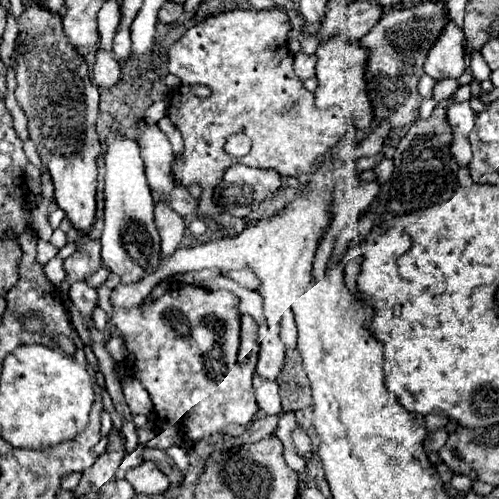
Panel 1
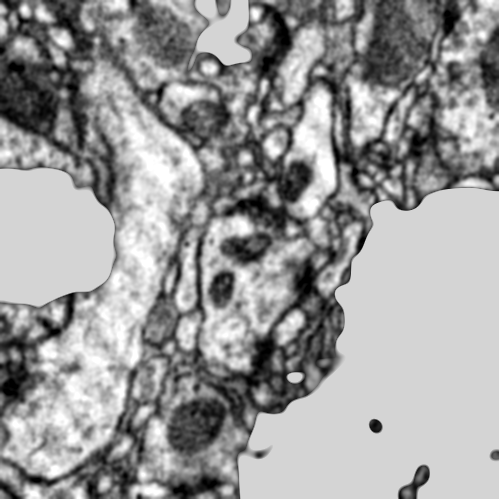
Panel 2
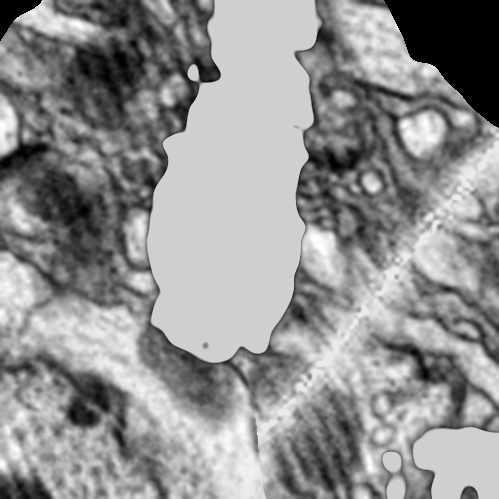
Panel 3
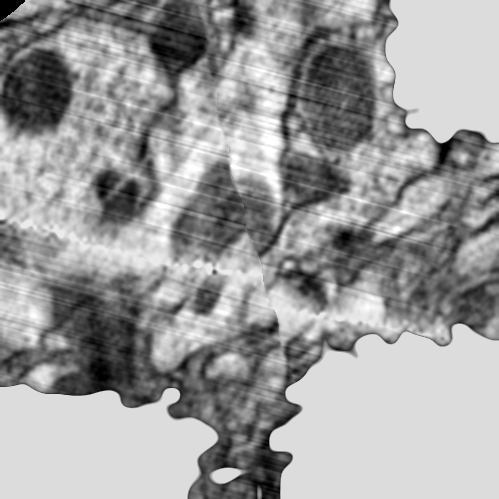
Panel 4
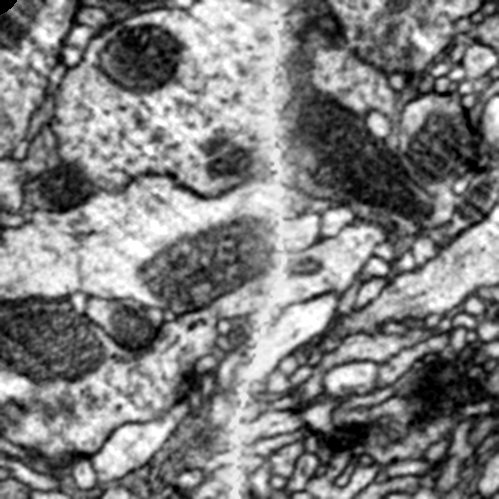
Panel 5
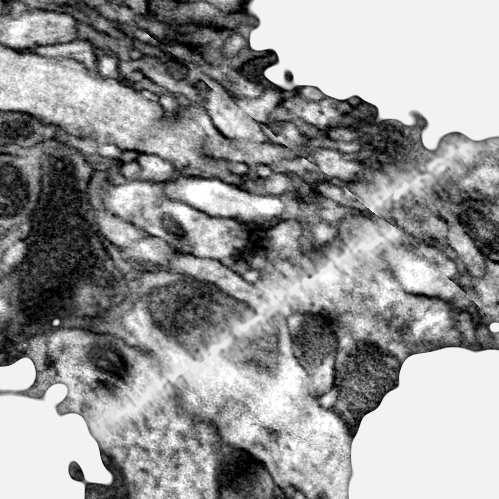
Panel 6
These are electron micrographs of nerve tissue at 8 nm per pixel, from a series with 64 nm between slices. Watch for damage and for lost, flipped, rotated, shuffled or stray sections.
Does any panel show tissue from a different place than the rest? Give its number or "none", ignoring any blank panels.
none

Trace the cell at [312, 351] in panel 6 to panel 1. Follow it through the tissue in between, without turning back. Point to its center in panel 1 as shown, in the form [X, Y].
[242, 189]

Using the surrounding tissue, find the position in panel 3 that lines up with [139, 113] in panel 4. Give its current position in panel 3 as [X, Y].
[121, 476]

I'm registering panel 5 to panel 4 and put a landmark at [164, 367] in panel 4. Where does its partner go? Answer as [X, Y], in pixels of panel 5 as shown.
[382, 237]

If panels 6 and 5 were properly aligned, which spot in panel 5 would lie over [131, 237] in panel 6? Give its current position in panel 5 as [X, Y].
[323, 228]

